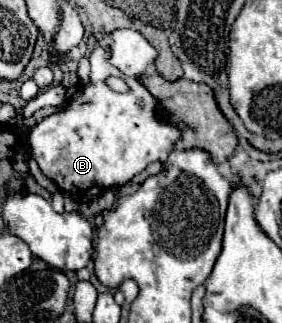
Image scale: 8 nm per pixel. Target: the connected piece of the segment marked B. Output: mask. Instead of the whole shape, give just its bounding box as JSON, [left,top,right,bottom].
[25,43,183,203]

